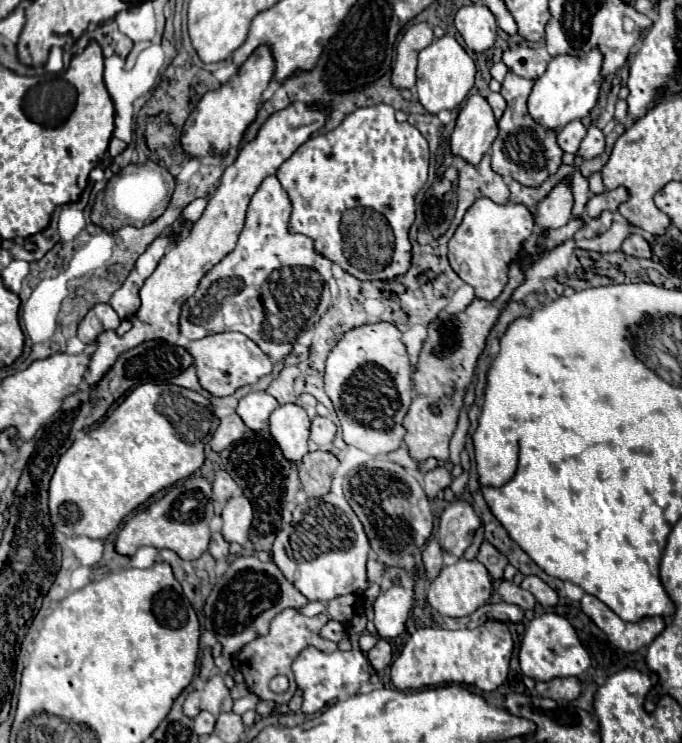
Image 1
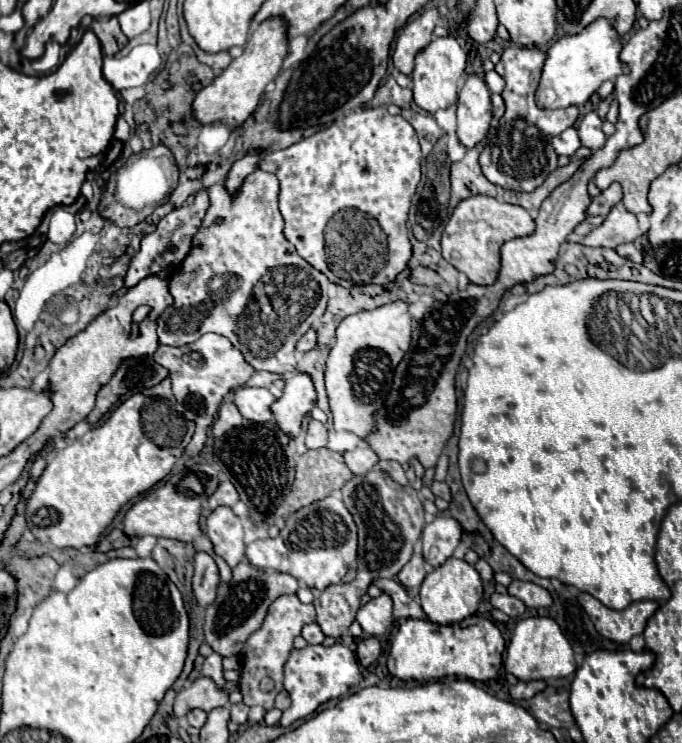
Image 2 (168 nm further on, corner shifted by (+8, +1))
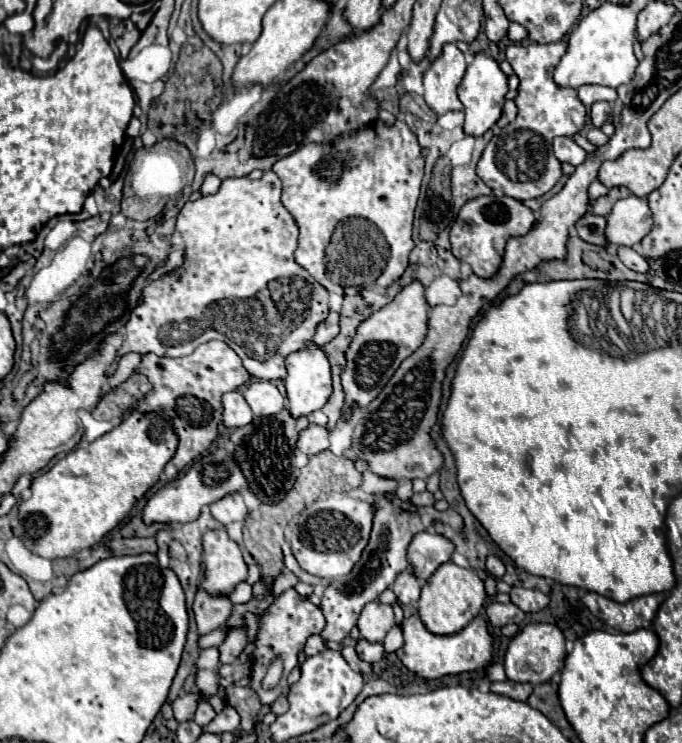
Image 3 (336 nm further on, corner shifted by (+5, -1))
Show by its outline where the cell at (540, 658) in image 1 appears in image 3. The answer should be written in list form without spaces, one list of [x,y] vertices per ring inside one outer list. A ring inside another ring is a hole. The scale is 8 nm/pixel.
[[[529,624],[519,634],[515,634],[505,652],[505,674],[513,682],[529,682],[529,684],[543,684],[551,680],[553,674],[563,668],[565,656],[565,638],[561,630],[553,624]]]

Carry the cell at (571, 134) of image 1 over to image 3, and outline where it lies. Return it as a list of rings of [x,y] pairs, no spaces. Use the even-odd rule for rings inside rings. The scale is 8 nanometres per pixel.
[[[569,136],[555,138],[553,140],[553,152],[555,152],[555,158],[559,162],[569,162],[573,166],[579,166],[587,158],[587,152],[583,148],[579,148]]]

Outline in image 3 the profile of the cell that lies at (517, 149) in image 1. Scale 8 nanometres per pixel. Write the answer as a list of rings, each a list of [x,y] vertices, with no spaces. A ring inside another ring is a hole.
[[[567,40],[551,44],[519,42],[507,46],[507,62],[513,66],[519,76],[519,96],[515,104],[519,114],[515,122],[499,130],[491,142],[491,148],[485,148],[477,164],[477,176],[493,190],[501,190],[505,196],[515,200],[529,200],[547,194],[555,182],[561,178],[561,164],[551,152],[551,140],[555,136],[577,134],[585,120],[585,106],[579,102],[573,88],[563,88],[555,84],[553,70],[559,64],[561,56],[567,50]]]

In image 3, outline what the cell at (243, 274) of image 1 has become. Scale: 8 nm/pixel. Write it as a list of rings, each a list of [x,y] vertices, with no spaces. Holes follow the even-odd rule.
[[[265,172],[259,180],[251,178],[229,178],[223,180],[221,188],[217,194],[203,196],[195,202],[187,202],[179,216],[177,216],[177,232],[181,234],[185,242],[185,264],[179,270],[173,270],[155,282],[151,282],[145,292],[143,292],[143,302],[131,310],[129,320],[127,320],[127,338],[117,352],[115,362],[111,368],[105,372],[105,376],[111,376],[117,368],[117,360],[127,354],[127,352],[137,352],[137,354],[157,354],[157,356],[187,356],[191,354],[199,344],[205,344],[209,340],[223,340],[227,346],[235,350],[235,354],[241,358],[245,370],[259,378],[259,380],[283,380],[287,376],[285,370],[285,358],[303,348],[307,340],[313,338],[315,328],[319,322],[323,322],[329,314],[329,294],[327,290],[317,284],[309,272],[303,272],[299,264],[295,264],[293,252],[297,248],[297,224],[293,216],[283,208],[281,202],[282,183],[273,172]],[[277,278],[295,278],[295,310],[291,314],[291,308],[281,310],[273,318],[255,318],[257,314],[253,312],[263,312],[257,310],[255,304],[237,304],[237,298],[255,298],[261,290],[269,286],[271,280]]]

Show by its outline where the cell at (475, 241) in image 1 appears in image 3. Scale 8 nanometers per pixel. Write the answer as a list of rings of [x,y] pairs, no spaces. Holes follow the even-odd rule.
[[[479,196],[469,200],[457,214],[457,220],[451,228],[451,246],[453,254],[461,260],[467,262],[473,272],[481,278],[491,278],[503,260],[503,250],[505,242],[511,236],[523,236],[531,230],[535,222],[533,210],[527,208],[523,202],[513,200],[505,196],[505,200],[495,200],[495,196]]]

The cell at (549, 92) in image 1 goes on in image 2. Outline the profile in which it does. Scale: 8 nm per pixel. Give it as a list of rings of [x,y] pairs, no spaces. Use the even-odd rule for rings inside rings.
[[[598,18],[596,22],[592,22],[592,26],[586,26],[580,34],[574,34],[572,38],[562,36],[560,40],[556,40],[546,50],[546,62],[536,90],[536,104],[548,110],[584,106],[604,80],[624,74],[624,64],[618,58],[620,46],[622,44],[616,30],[612,30],[612,26],[608,26],[608,20],[604,18]]]

